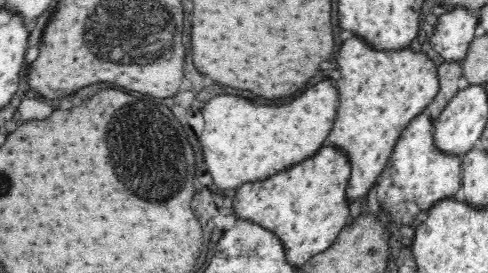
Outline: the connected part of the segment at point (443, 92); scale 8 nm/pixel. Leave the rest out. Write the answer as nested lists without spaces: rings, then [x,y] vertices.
[[[440,60],[438,68],[439,90],[432,103],[425,109],[432,120],[436,119],[444,107],[450,103],[452,97],[461,88],[468,87],[469,83],[463,76],[462,61]]]

